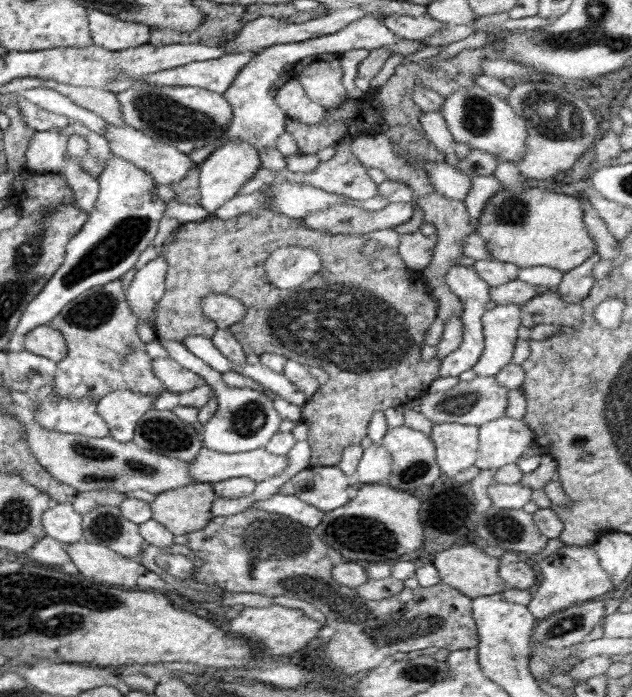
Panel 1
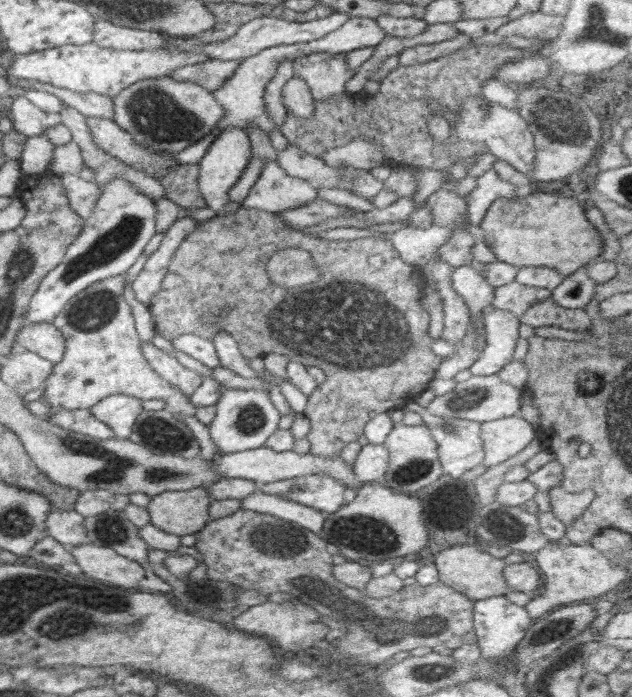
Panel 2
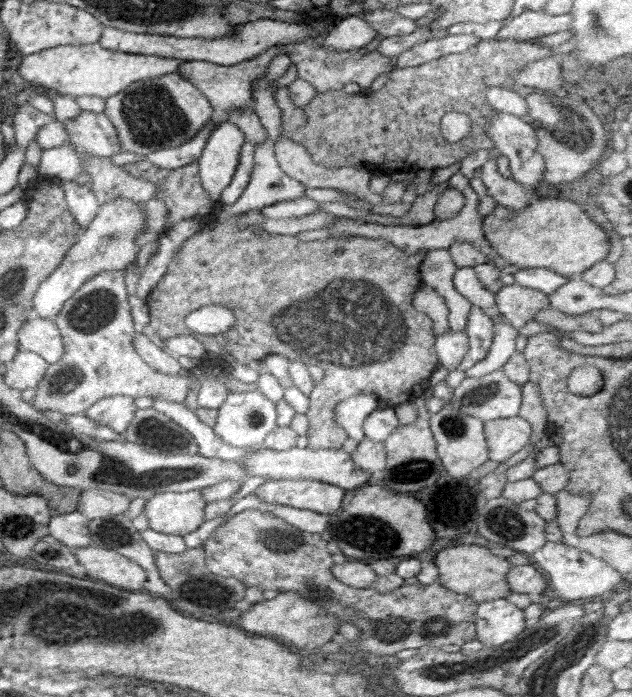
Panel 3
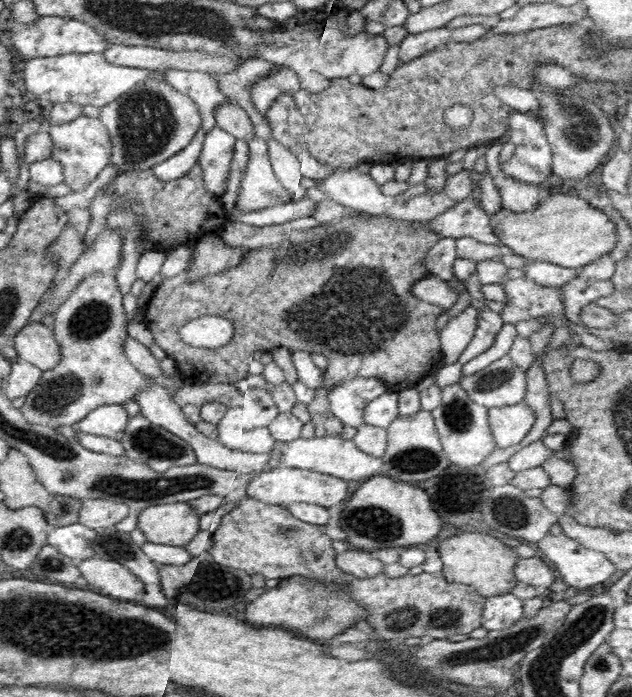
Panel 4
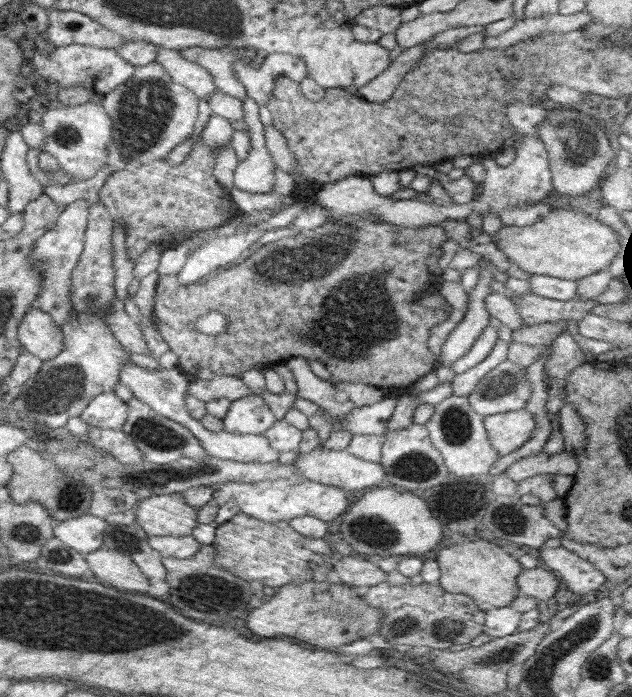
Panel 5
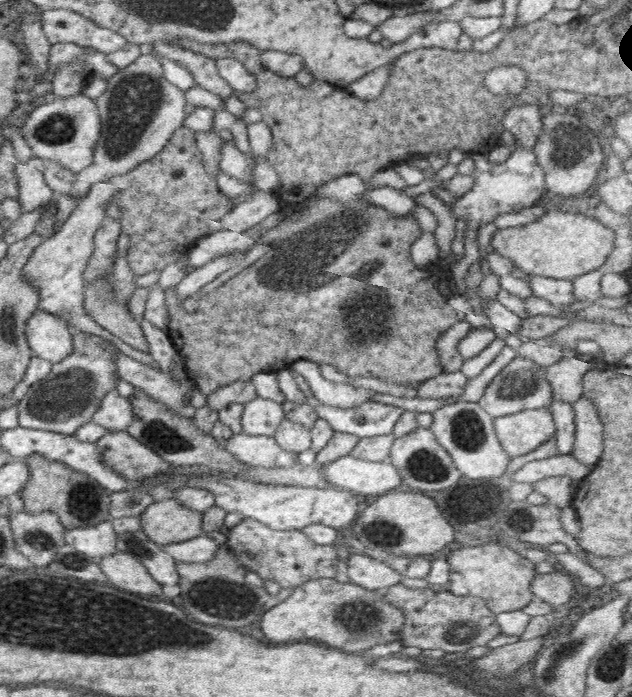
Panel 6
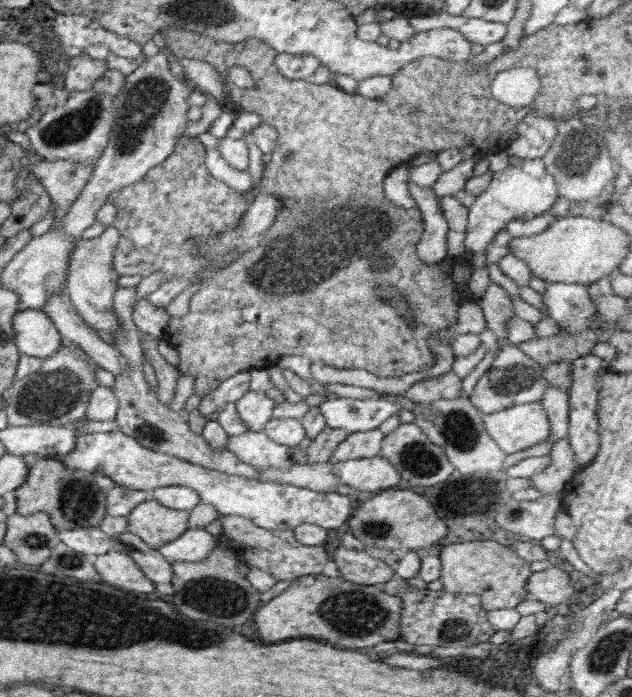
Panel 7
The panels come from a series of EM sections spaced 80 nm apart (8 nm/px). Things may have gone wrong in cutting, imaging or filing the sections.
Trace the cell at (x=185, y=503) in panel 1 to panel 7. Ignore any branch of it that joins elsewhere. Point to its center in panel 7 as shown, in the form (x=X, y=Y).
(x=152, y=523)

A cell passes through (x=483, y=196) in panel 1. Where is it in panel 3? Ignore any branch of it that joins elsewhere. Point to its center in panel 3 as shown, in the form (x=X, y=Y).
(x=513, y=198)

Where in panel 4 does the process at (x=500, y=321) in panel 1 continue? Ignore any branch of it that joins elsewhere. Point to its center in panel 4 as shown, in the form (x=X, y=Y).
(x=503, y=343)

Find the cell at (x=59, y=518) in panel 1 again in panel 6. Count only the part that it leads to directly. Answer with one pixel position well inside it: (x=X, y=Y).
(x=100, y=541)

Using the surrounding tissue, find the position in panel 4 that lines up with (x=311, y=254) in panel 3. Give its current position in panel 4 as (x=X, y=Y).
(x=314, y=244)

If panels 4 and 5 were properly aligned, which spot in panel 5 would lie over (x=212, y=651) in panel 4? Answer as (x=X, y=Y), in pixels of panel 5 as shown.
(x=209, y=661)

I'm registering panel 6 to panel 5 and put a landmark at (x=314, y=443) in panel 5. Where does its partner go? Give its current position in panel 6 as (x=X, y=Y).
(x=324, y=446)

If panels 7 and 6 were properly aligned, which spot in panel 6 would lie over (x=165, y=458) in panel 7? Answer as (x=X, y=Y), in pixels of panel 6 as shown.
(x=175, y=461)

